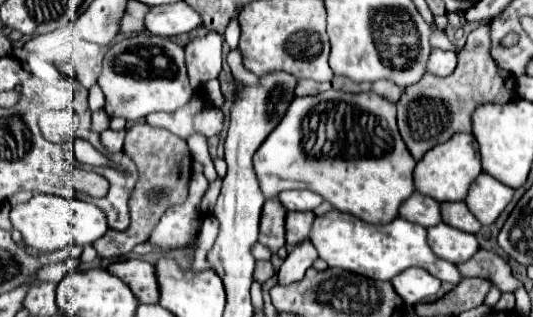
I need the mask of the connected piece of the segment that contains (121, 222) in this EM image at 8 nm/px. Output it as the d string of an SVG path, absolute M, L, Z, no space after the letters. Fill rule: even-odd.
M119 151L119 153L107 153L115 163L127 167L129 175L119 175L117 171L113 169L103 169L103 167L89 167L89 165L79 165L77 167L83 167L83 169L91 169L99 175L103 175L107 181L109 181L109 195L107 197L101 197L101 199L89 199L93 201L97 207L101 207L105 213L107 213L107 219L109 219L109 227L111 229L127 229L129 223L131 223L131 217L129 217L129 197L131 197L131 191L139 179L139 173L137 173L137 165L133 163L131 157L127 157L127 153Z

